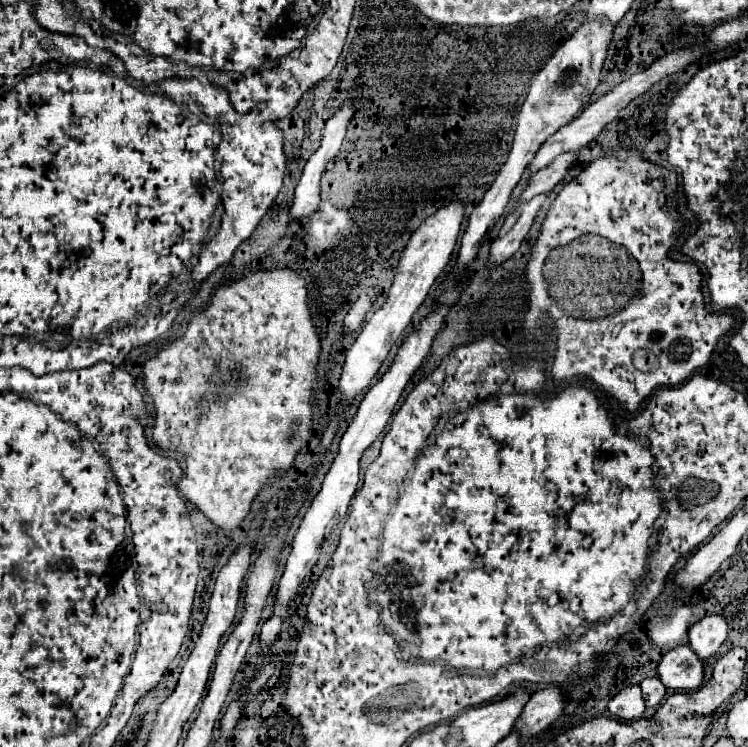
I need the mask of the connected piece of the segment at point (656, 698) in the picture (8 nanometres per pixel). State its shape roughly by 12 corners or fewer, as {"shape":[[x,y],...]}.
{"shape":[[658,677],[640,683],[646,707],[656,707],[666,697]]}

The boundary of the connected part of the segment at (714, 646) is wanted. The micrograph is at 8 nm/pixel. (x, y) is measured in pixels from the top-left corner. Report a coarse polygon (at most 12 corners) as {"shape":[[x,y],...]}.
{"shape":[[720,615],[704,617],[688,631],[700,659],[712,657],[726,641]]}

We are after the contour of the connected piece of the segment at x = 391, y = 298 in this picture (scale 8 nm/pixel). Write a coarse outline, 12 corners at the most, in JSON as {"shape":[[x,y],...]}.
{"shape":[[464,205],[412,233],[386,303],[346,351],[344,409],[370,385],[446,269]]}

